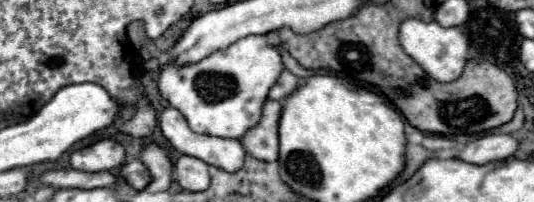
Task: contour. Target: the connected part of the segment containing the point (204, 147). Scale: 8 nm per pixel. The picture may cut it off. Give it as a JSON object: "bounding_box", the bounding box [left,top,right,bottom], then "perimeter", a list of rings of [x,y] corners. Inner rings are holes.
{"bounding_box":[159,108,245,172],"perimeter":[[[165,108],[161,112],[159,126],[163,130],[163,136],[181,154],[195,156],[205,164],[223,168],[227,172],[237,172],[243,166],[245,150],[239,140],[197,134],[187,126],[187,120],[175,108]]]}

